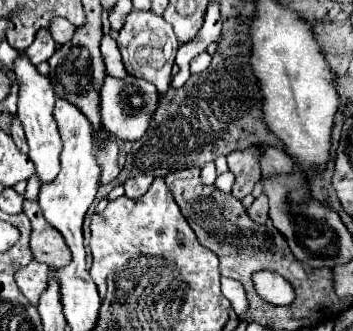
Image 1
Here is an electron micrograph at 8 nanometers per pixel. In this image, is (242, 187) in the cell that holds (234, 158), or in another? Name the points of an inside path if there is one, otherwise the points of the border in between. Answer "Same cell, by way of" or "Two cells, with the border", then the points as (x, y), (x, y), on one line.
Same cell, by way of (247, 170)

